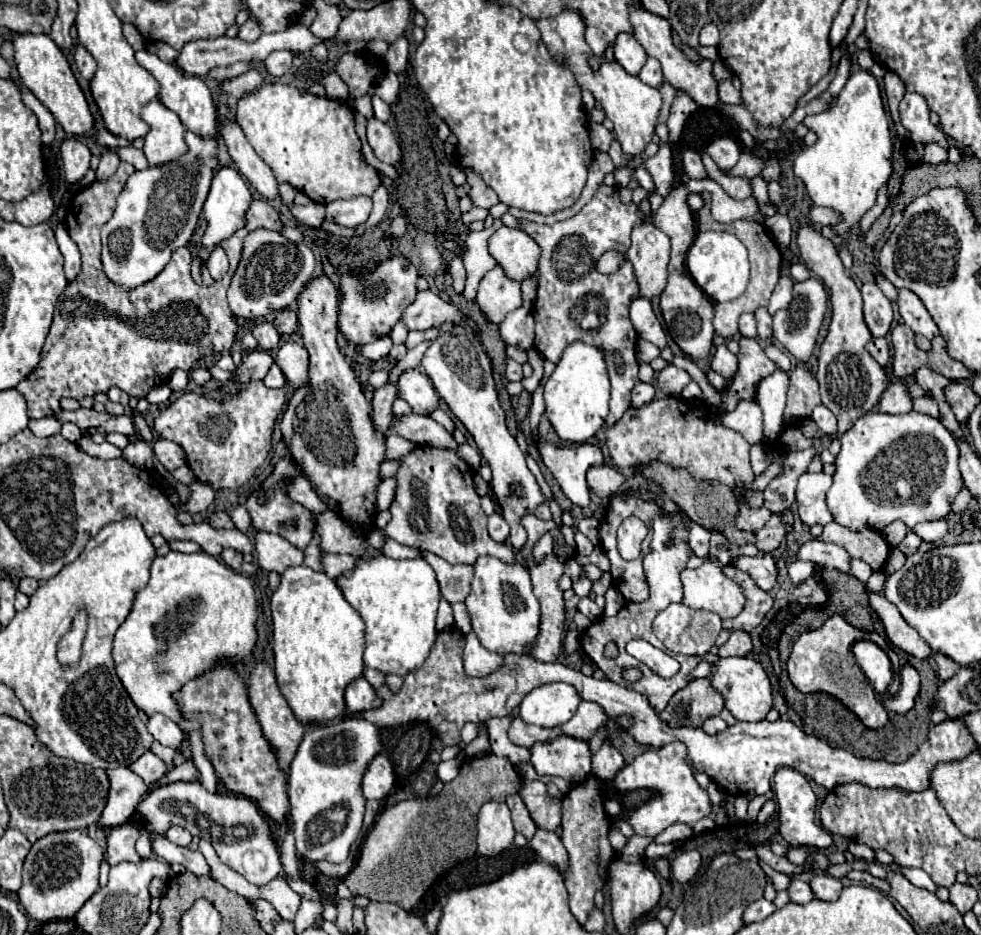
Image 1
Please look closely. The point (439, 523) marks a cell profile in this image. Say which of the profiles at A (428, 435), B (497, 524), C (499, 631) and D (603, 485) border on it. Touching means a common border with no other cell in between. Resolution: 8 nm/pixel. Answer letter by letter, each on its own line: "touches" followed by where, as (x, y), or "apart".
A: touches (437, 447)
B: touches (491, 535)
C: touches (493, 555)
D: apart

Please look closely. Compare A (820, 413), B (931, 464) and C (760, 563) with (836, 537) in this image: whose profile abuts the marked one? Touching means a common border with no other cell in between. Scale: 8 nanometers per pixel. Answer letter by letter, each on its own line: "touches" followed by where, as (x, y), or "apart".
A: apart
B: touches (856, 530)
C: apart

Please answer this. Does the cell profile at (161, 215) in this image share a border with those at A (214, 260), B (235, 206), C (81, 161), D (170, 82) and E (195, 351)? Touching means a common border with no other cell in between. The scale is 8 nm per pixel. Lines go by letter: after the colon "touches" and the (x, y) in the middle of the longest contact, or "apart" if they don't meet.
A: apart
B: touches (207, 195)
C: apart
D: touches (199, 136)
E: touches (100, 247)

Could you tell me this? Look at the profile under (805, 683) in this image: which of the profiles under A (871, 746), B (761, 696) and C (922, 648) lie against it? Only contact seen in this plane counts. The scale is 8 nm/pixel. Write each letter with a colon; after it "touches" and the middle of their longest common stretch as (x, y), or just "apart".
A: touches (851, 710)
B: apart
C: touches (887, 639)

